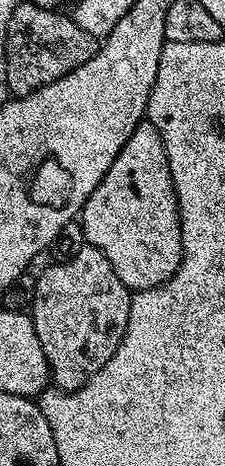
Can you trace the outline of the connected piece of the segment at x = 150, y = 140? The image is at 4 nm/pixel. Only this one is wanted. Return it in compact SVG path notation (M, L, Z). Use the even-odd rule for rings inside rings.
M149 122L138 124L129 142L121 146L121 154L113 158L113 166L109 166L105 178L101 178L97 190L89 194L81 213L81 223L84 241L101 250L105 258L109 258L109 266L113 266L117 278L121 278L121 282L125 282L132 293L159 288L173 278L183 260L179 200L175 197L175 183L171 177L163 139Z

